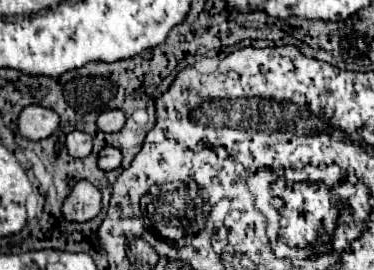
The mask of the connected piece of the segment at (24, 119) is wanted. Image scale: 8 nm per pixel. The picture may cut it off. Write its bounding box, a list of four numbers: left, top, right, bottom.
[19,106,59,140]

